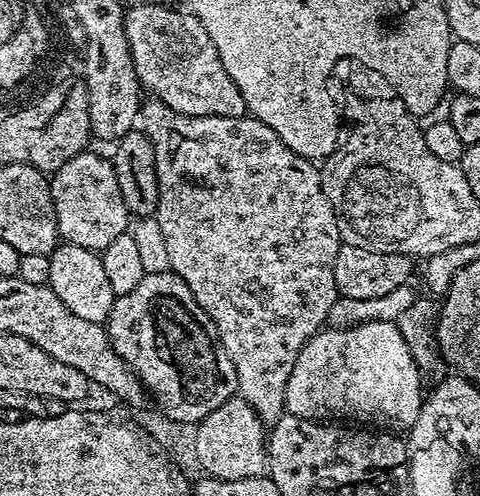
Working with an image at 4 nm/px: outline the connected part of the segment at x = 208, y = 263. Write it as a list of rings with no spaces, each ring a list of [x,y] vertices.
[[[148,101],[141,106],[140,113],[136,116],[136,127],[144,132],[144,136],[154,147],[154,169],[158,183],[158,201],[154,218],[158,229],[162,229],[163,240],[166,241],[166,257],[170,257],[170,270],[190,289],[190,293],[196,298],[197,308],[203,312],[207,322],[214,328],[215,338],[223,354],[234,365],[239,398],[246,400],[252,406],[261,423],[274,424],[280,420],[281,415],[285,414],[286,385],[296,359],[300,356],[300,350],[328,323],[330,309],[338,302],[336,283],[332,280],[332,264],[336,262],[336,255],[342,244],[335,227],[332,226],[332,211],[320,189],[320,174],[317,168],[312,168],[315,167],[313,160],[301,159],[300,156],[293,154],[280,144],[270,128],[251,117],[235,115],[194,117],[171,111],[164,103]]]

